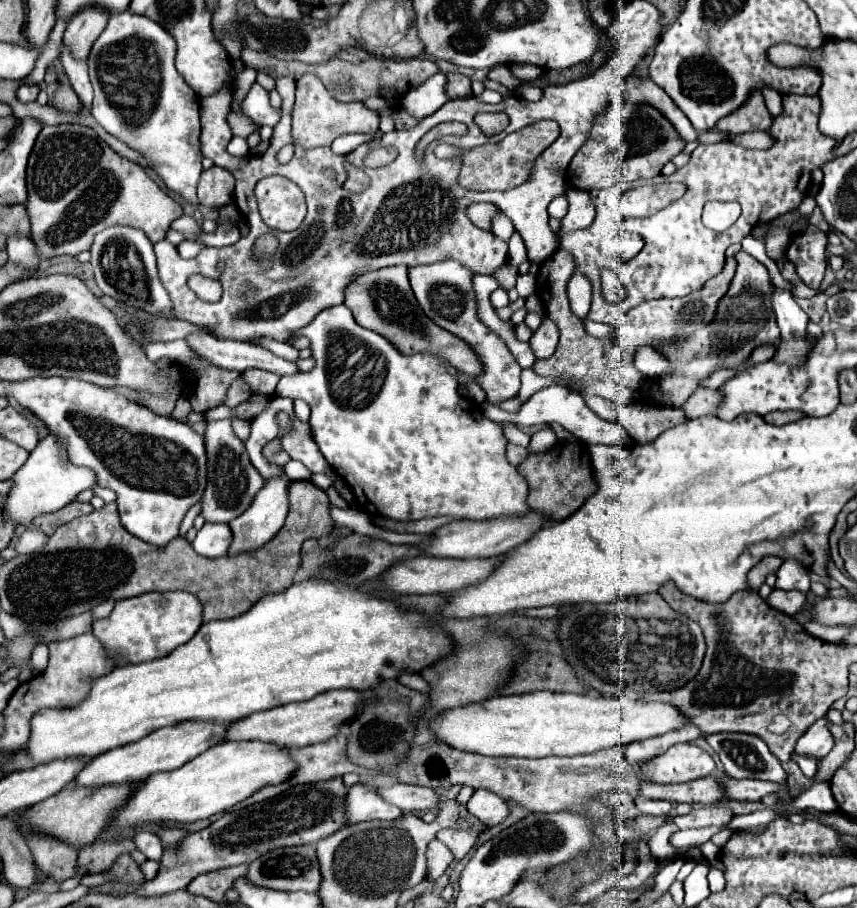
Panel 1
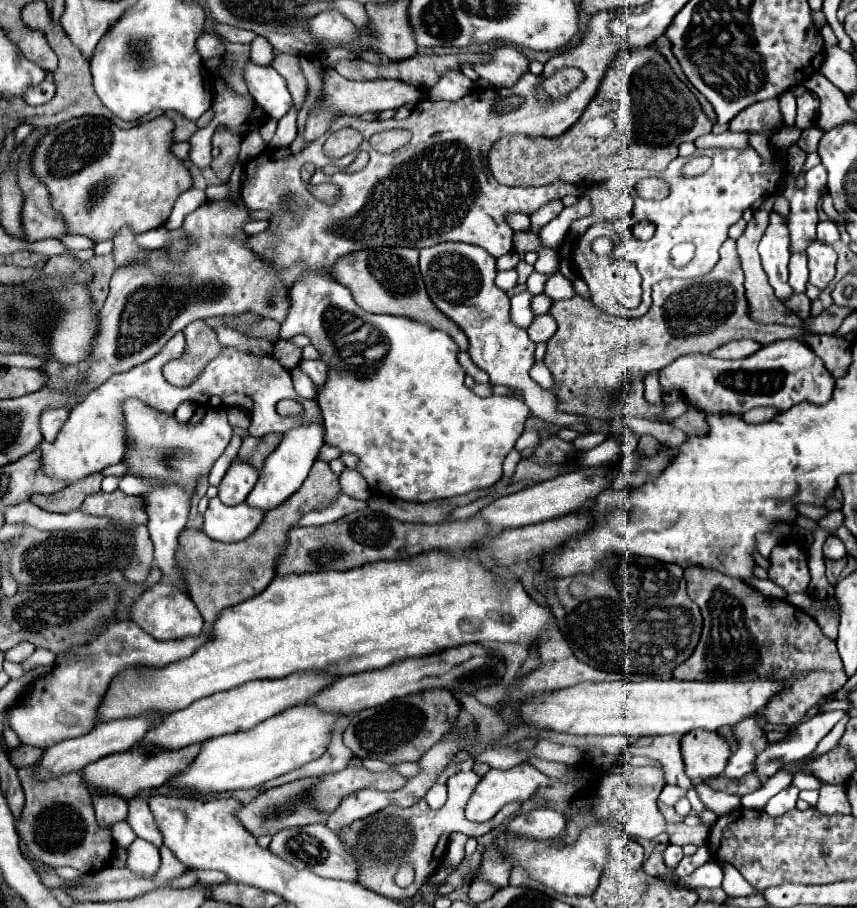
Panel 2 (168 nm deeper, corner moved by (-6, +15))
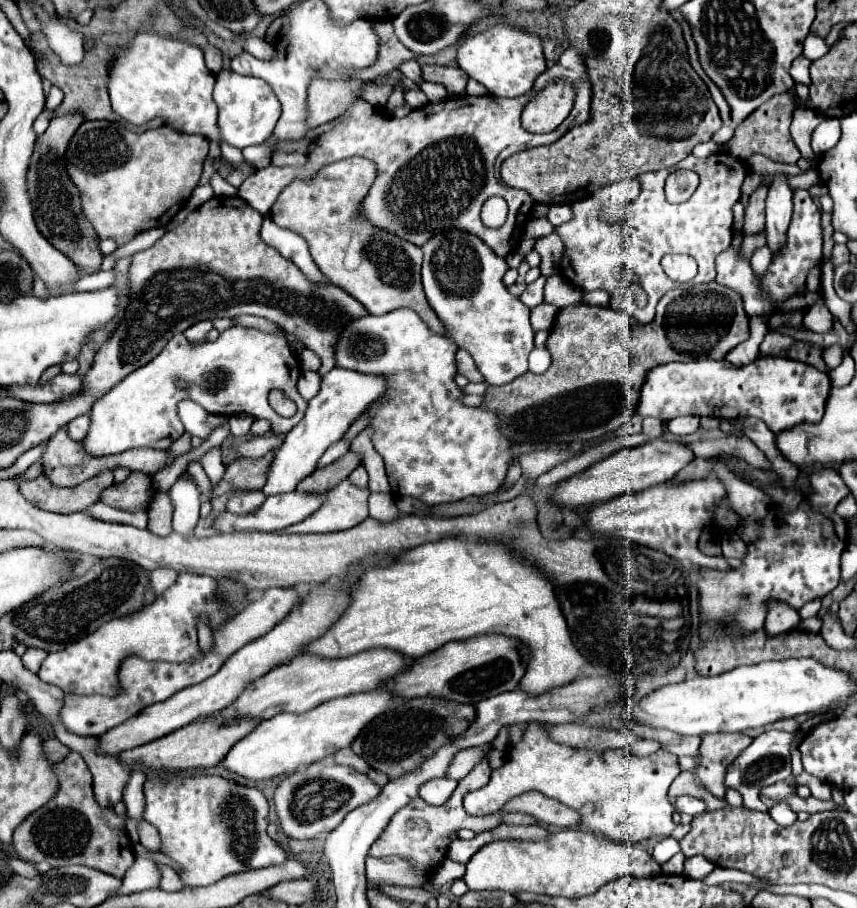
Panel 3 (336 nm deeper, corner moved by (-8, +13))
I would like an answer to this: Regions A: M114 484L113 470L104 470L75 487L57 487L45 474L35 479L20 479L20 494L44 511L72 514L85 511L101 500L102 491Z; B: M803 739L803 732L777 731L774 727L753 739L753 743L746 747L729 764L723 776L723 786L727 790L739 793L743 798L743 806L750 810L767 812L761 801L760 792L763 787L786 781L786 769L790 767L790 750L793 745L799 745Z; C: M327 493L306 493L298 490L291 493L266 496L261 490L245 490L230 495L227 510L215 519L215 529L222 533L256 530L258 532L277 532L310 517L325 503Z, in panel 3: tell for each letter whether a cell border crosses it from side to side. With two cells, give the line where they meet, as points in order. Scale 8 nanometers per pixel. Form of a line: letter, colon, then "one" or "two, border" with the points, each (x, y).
A: one
B: one
C: two, border (267, 496), (260, 506), (248, 514), (236, 514), (226, 510)

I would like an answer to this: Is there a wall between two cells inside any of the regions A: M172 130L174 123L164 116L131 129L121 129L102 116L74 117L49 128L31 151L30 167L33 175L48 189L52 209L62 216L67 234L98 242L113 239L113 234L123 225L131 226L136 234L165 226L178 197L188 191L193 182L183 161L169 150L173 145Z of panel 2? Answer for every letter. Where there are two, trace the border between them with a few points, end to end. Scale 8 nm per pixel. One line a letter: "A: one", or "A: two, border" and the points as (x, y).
A: one

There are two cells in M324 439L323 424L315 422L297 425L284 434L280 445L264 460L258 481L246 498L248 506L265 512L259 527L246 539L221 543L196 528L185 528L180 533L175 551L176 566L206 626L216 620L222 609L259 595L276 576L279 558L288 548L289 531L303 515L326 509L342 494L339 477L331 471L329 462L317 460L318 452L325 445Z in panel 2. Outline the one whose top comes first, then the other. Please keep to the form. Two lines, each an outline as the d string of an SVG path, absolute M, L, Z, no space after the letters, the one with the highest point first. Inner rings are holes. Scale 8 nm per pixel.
M322 423L300 424L290 429L280 440L280 445L264 460L258 481L248 494L246 504L252 508L263 510L263 512L276 509L278 505L282 505L302 487L314 461L317 460L318 452L322 445L325 445L324 439L325 429Z
M315 460L302 487L282 505L265 512L259 527L246 539L221 543L210 539L199 529L185 528L178 537L176 566L183 574L187 594L196 604L206 626L216 620L222 609L259 595L276 576L279 558L288 548L289 531L297 526L303 515L326 509L334 504L340 494L339 477L331 471L329 462Z

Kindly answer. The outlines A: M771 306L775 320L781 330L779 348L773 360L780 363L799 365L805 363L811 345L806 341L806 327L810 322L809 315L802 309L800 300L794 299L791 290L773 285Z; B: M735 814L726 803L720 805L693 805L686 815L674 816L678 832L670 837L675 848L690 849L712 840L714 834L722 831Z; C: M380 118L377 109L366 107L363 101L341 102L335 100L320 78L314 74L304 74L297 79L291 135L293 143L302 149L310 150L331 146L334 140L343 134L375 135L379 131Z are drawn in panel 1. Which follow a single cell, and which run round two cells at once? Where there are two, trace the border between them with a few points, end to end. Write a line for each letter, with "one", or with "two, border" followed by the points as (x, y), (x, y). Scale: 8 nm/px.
A: one
B: two, border (723, 827), (709, 825), (679, 830)
C: one

